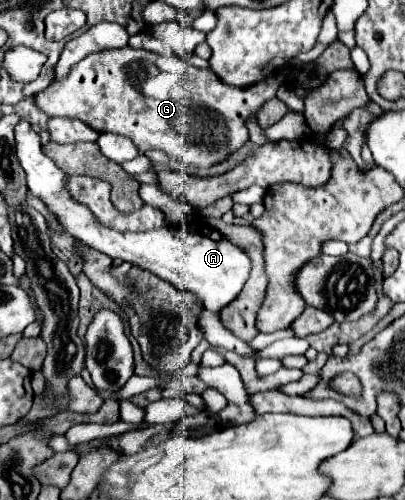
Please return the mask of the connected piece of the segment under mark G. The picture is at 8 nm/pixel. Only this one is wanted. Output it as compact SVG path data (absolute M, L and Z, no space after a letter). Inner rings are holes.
M126 46L86 56L70 70L64 80L50 84L34 98L40 110L50 116L76 118L96 132L114 132L128 136L136 144L140 154L146 154L148 150L162 150L164 154L168 154L168 158L176 158L186 166L210 168L226 160L232 152L240 150L248 142L248 120L256 116L264 102L276 96L276 90L282 82L284 76L272 76L250 88L232 88L220 82L220 78L210 68L196 68L178 56L162 56L150 50L136 50ZM156 76L170 76L170 80L166 80L166 84L156 84Z

